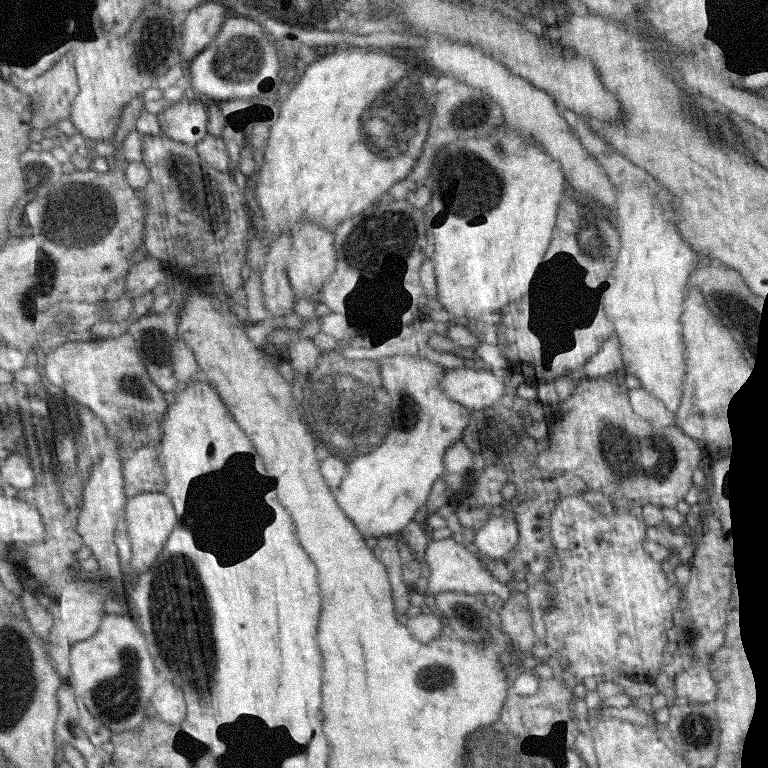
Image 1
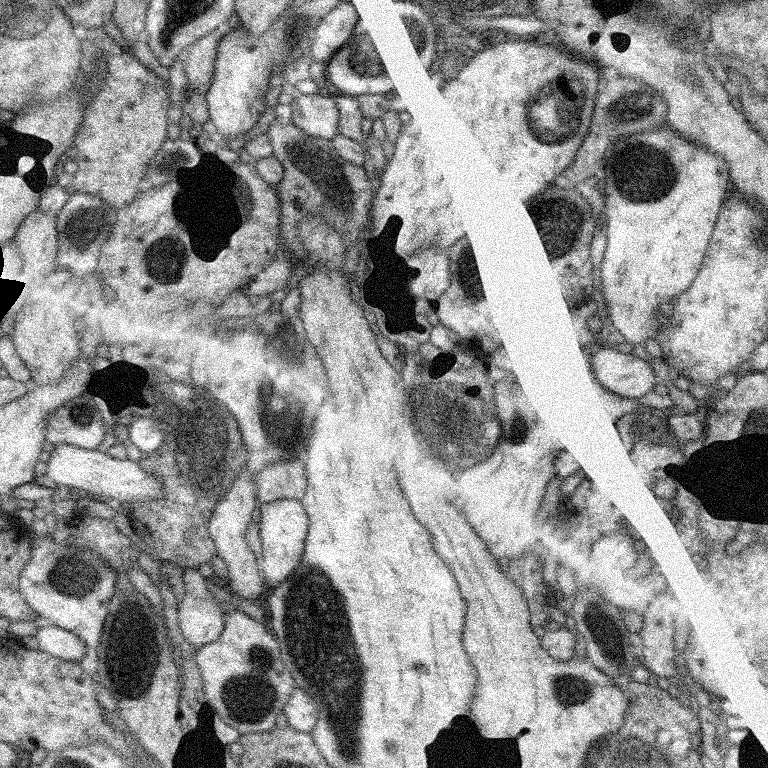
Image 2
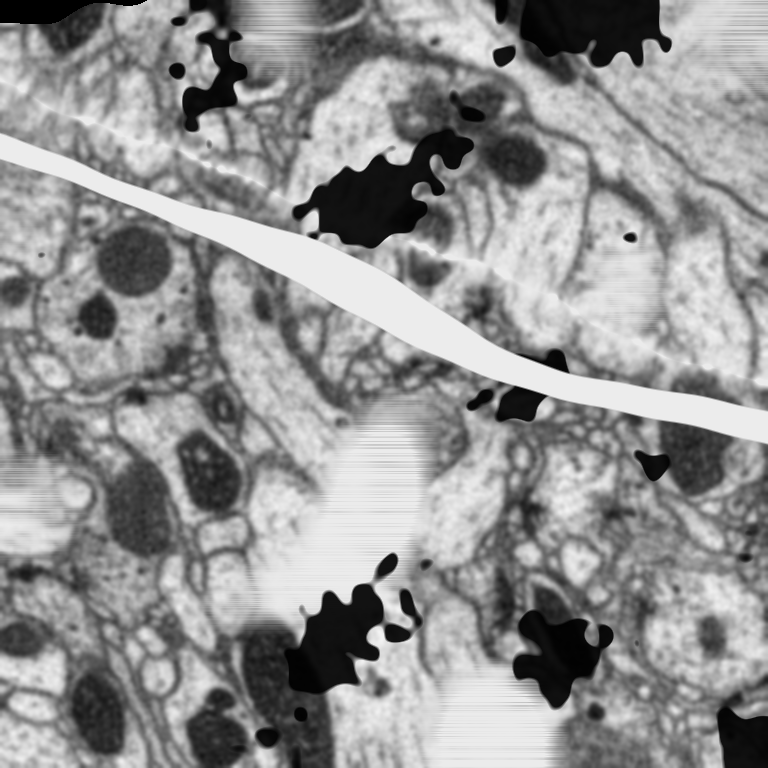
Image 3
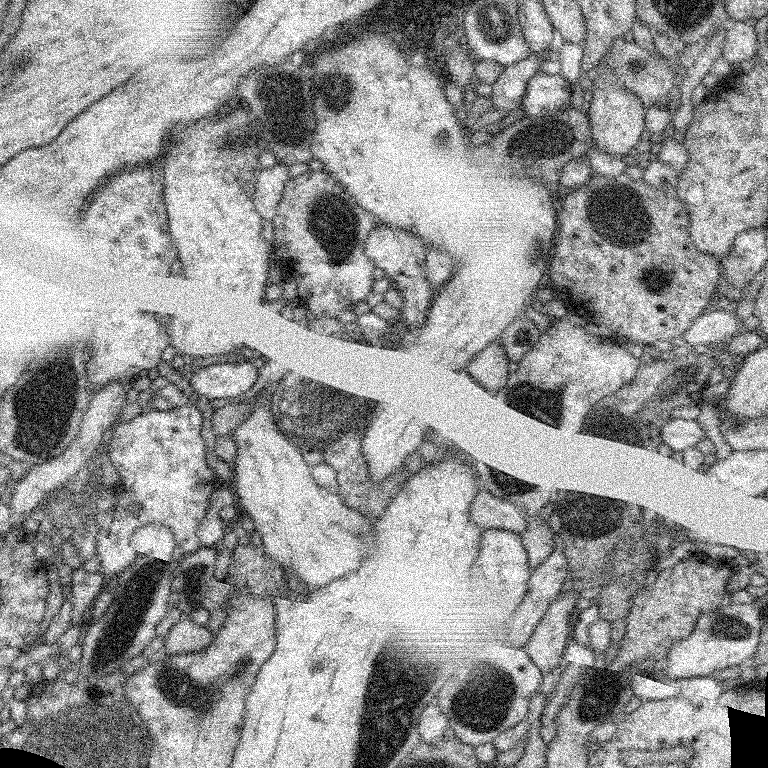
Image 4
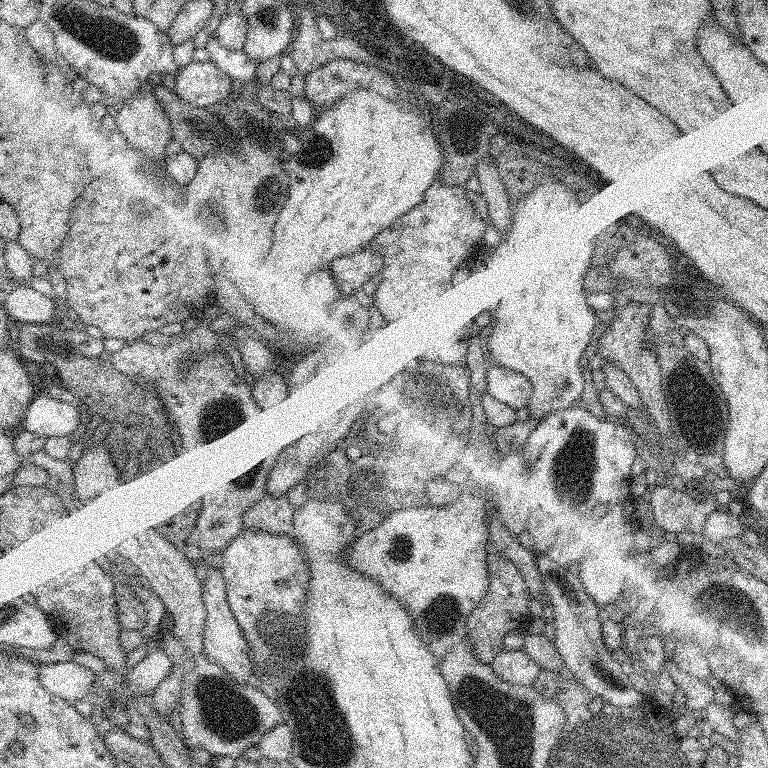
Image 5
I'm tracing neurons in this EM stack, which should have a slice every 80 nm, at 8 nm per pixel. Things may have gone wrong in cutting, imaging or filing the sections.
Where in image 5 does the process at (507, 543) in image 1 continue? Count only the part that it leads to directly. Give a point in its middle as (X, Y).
(603, 574)

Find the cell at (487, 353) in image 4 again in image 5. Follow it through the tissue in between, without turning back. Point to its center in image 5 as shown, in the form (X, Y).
(271, 393)

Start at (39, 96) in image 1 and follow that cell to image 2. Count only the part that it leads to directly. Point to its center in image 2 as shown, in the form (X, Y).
(200, 63)

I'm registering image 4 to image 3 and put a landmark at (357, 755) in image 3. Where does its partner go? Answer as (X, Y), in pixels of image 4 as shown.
(337, 732)

